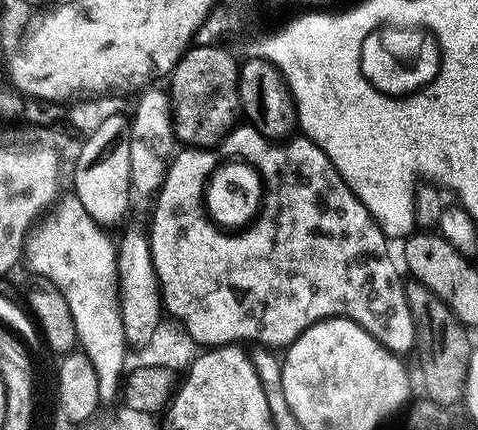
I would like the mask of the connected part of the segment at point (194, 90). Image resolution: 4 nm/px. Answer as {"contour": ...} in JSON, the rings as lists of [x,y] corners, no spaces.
{"contour":[[[194,45],[182,56],[168,76],[174,138],[179,144],[214,149],[234,130],[240,119],[239,66],[239,60],[234,60],[222,45]]]}

